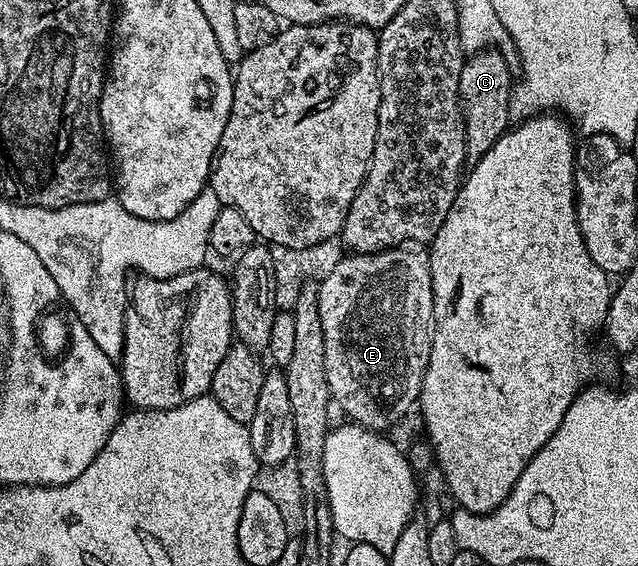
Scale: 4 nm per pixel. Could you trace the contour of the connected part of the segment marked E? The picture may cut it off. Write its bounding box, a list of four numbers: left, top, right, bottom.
[318,244,436,432]

